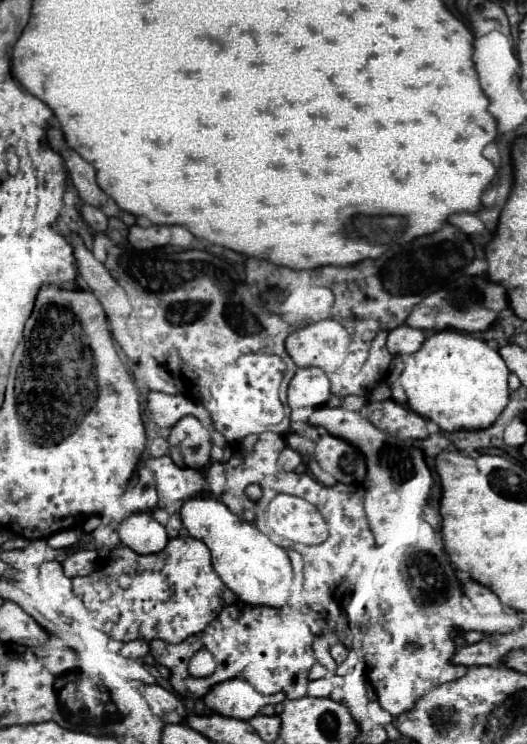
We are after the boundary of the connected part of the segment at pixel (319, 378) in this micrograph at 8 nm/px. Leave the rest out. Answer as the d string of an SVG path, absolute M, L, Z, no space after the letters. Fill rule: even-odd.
M318 367L296 369L288 387L288 405L296 407L316 407L330 399L330 381Z

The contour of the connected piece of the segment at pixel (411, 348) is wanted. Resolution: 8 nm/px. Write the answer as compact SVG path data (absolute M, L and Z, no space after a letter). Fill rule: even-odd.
M398 325L388 335L388 349L392 355L396 355L396 353L398 355L410 355L422 347L424 339L426 339L426 335L422 329Z

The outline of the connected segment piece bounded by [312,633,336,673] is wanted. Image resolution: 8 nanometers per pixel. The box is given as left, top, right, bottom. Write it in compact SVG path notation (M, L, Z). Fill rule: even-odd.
M320 633L320 635L316 635L312 647L314 647L316 659L332 673L336 669L336 661L330 657L330 639L324 633Z

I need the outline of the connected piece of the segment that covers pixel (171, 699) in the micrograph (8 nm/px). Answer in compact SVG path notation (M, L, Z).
M134 681L134 685L146 697L154 715L158 715L164 723L186 723L186 717L188 717L186 709L174 693L170 693L160 685L144 685L138 681Z

